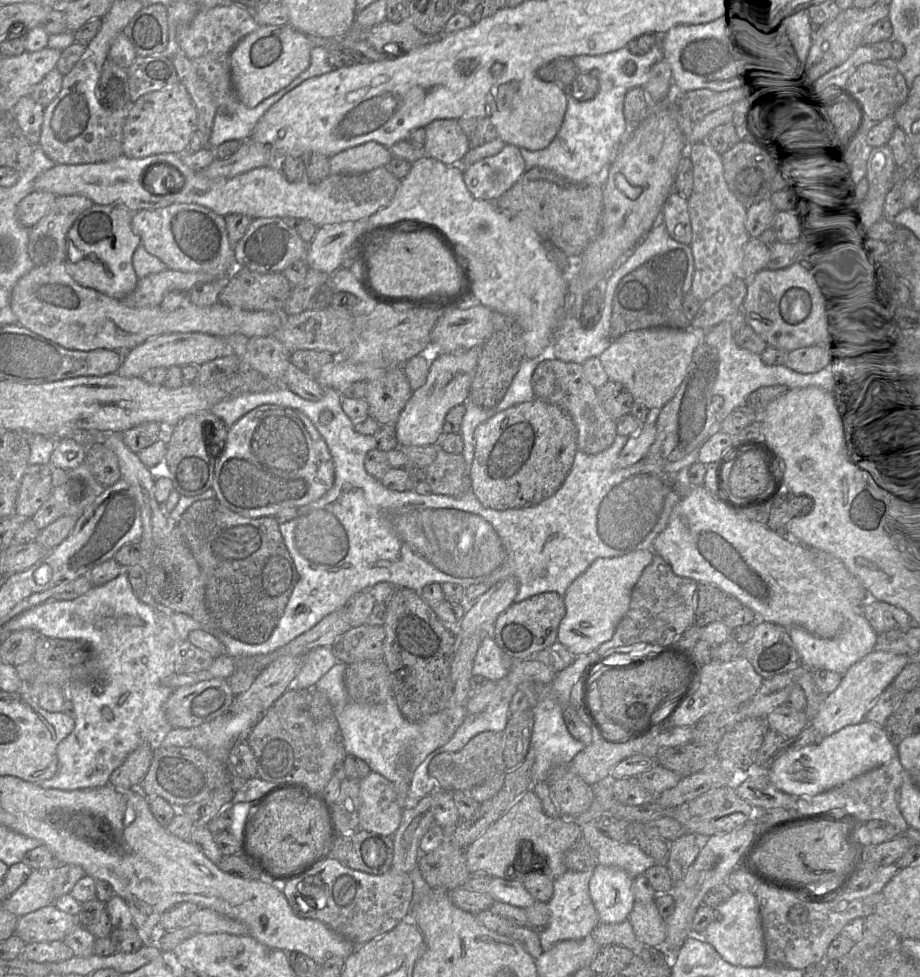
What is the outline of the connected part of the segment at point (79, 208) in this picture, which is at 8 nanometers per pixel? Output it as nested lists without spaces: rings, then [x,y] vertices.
[[[81,195],[57,196],[50,212],[33,227],[29,228],[28,255],[36,267],[66,260],[66,239],[75,220],[94,202]]]

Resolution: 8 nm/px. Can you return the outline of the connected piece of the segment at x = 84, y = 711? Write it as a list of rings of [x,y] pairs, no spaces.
[[[125,568],[115,579],[102,585],[91,588],[85,594],[73,599],[73,600],[53,600],[41,603],[33,608],[30,608],[21,614],[10,619],[4,624],[2,630],[9,634],[10,632],[21,630],[21,629],[32,629],[35,630],[40,636],[46,636],[50,638],[63,639],[63,640],[80,640],[90,644],[93,653],[99,663],[100,670],[104,673],[104,688],[100,694],[95,694],[94,691],[82,682],[72,681],[64,688],[66,699],[70,699],[74,705],[74,720],[75,728],[57,747],[57,758],[58,758],[58,772],[57,774],[48,780],[43,781],[39,785],[44,789],[57,789],[63,791],[71,791],[78,789],[87,788],[98,788],[105,786],[109,783],[111,774],[117,769],[127,756],[134,751],[142,742],[149,742],[153,750],[158,748],[158,745],[165,738],[165,736],[173,729],[171,724],[168,722],[165,712],[164,705],[169,696],[174,691],[167,685],[167,679],[176,673],[176,659],[181,644],[188,639],[188,635],[193,630],[204,630],[202,625],[194,620],[187,614],[172,612],[171,616],[167,615],[155,609],[148,604],[140,601],[135,595],[133,588],[128,580],[128,575]]]

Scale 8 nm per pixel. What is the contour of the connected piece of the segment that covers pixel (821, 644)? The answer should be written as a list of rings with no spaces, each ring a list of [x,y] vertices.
[[[862,613],[853,616],[853,621],[847,631],[833,638],[819,637],[799,626],[787,628],[803,666],[809,670],[831,670],[842,676],[853,664],[874,651],[877,641],[877,633]]]

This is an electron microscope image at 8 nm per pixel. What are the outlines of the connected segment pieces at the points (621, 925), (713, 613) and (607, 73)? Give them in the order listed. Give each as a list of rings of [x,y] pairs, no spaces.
[[[628,920],[612,924],[599,923],[589,936],[600,947],[620,945],[633,951],[635,954],[645,947],[636,938]]]
[[[698,583],[696,594],[695,624],[701,628],[722,620],[723,606],[728,594],[709,583]]]
[[[656,45],[645,55],[634,55],[628,47],[617,51],[591,56],[578,55],[571,59],[579,73],[598,71],[599,91],[588,101],[577,101],[567,97],[567,109],[562,126],[551,144],[538,151],[519,148],[525,161],[526,171],[534,167],[551,169],[576,183],[600,182],[614,161],[622,145],[632,135],[624,117],[624,100],[628,90],[643,87],[649,78],[651,68],[664,60],[661,45]]]

